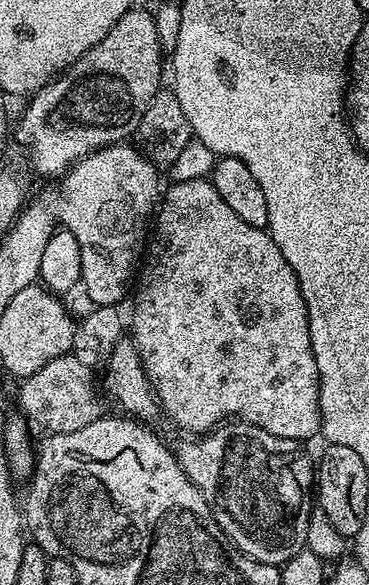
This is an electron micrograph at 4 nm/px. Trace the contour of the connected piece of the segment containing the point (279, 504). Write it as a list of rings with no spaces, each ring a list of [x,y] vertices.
[[[226,421],[214,427],[213,430],[204,432],[200,437],[189,437],[186,439],[189,439],[186,443],[181,443],[178,447],[175,447],[179,465],[187,473],[187,477],[195,485],[195,489],[199,489],[199,493],[203,493],[203,497],[207,501],[215,521],[221,527],[221,532],[225,534],[225,538],[238,551],[242,551],[244,555],[260,563],[280,565],[287,562],[291,557],[295,557],[295,553],[306,550],[307,521],[315,506],[315,463],[314,460],[311,461],[305,456],[305,451],[301,448],[304,446],[298,440],[275,437],[271,433],[267,433],[267,429],[259,429],[255,425],[240,421]]]

